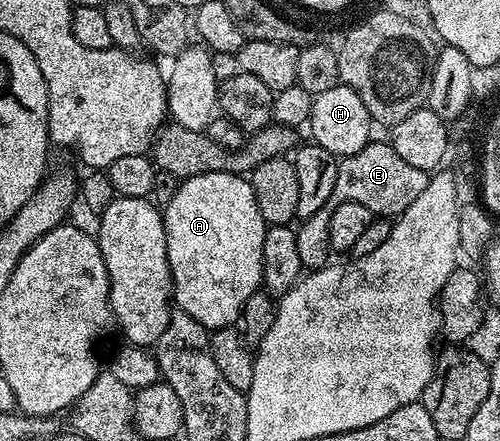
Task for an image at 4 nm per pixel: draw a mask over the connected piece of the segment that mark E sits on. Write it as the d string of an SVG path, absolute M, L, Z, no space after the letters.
M371 140L367 146L360 148L360 152L341 159L336 172L336 188L332 188L328 204L324 204L324 208L320 208L316 216L301 219L302 227L297 227L297 255L300 256L302 267L307 271L323 270L331 261L328 227L332 225L332 212L335 206L355 202L364 204L364 208L368 208L371 215L397 216L404 212L404 208L408 208L408 204L416 200L416 196L420 196L420 192L424 192L427 177L427 171L412 168L412 164L400 160L400 156L396 156L393 146L386 140Z

